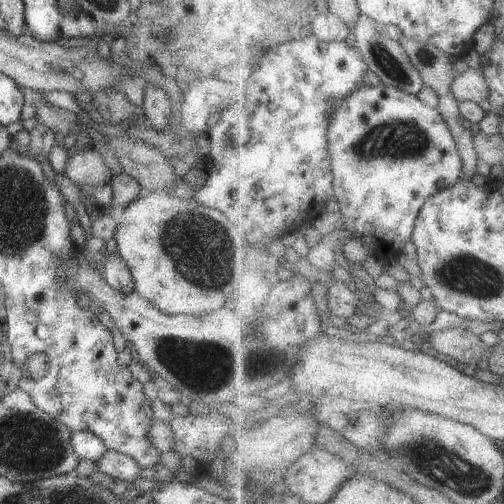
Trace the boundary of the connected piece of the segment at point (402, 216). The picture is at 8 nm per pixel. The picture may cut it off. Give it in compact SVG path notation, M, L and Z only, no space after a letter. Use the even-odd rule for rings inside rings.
M385 83L378 85L362 84L362 86L358 88L358 92L354 92L352 96L348 96L348 98L344 98L344 100L336 100L336 102L334 102L332 116L330 116L329 137L333 164L335 165L336 199L341 205L347 228L350 228L350 232L355 235L355 238L366 242L366 246L372 248L372 250L376 252L376 256L382 261L388 260L389 258L397 258L402 254L404 244L406 244L406 242L413 242L412 238L414 238L419 214L423 211L428 199L436 196L438 192L442 192L444 189L456 186L465 176L465 162L463 153L460 152L459 141L457 141L456 137L452 134L452 129L448 126L448 121L442 116L440 109L428 106L419 95L410 94L410 92L406 92L406 90L400 90L400 88L388 86Z

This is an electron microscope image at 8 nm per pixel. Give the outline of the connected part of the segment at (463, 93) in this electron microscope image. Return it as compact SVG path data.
M470 69L459 75L454 81L454 94L459 103L464 101L480 103L489 100L492 90L490 90L490 82L484 74L484 69Z

